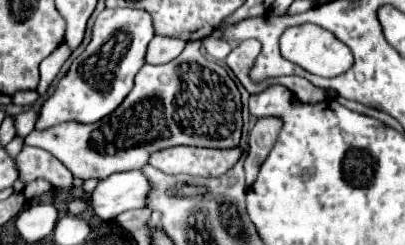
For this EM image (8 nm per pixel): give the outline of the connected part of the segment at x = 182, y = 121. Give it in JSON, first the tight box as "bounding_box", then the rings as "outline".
{"bounding_box":[25,41,243,181],"outline":[[[191,41],[183,49],[183,53],[173,61],[163,65],[143,65],[135,77],[133,91],[125,97],[119,109],[103,117],[103,121],[97,121],[91,125],[69,121],[69,123],[55,125],[47,131],[31,131],[25,137],[25,145],[47,149],[77,179],[101,181],[111,173],[141,169],[153,151],[159,151],[165,147],[173,147],[173,145],[195,145],[195,147],[217,147],[217,149],[235,147],[241,141],[241,127],[243,127],[241,95],[237,85],[221,65],[217,65],[215,61],[209,61],[201,53],[199,41]]]}

